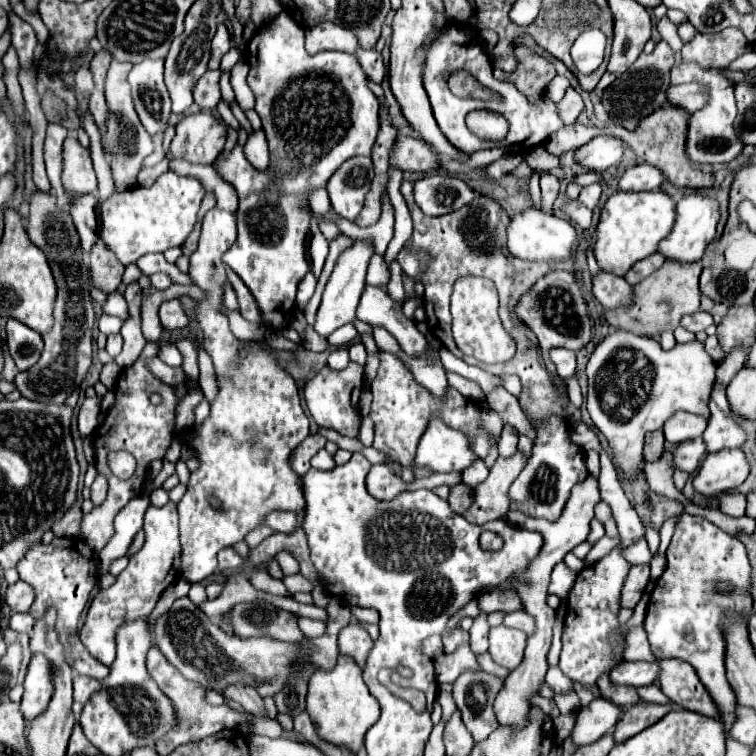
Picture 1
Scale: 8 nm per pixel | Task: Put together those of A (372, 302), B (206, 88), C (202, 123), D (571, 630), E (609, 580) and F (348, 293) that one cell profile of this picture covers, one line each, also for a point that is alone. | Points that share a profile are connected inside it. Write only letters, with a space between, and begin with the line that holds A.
A
B
C
D E
F

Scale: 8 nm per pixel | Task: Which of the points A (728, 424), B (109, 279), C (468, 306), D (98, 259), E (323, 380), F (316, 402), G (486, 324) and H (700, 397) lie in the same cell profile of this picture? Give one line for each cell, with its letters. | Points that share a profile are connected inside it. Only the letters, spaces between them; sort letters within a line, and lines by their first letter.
A
B D
C G
E F
H

